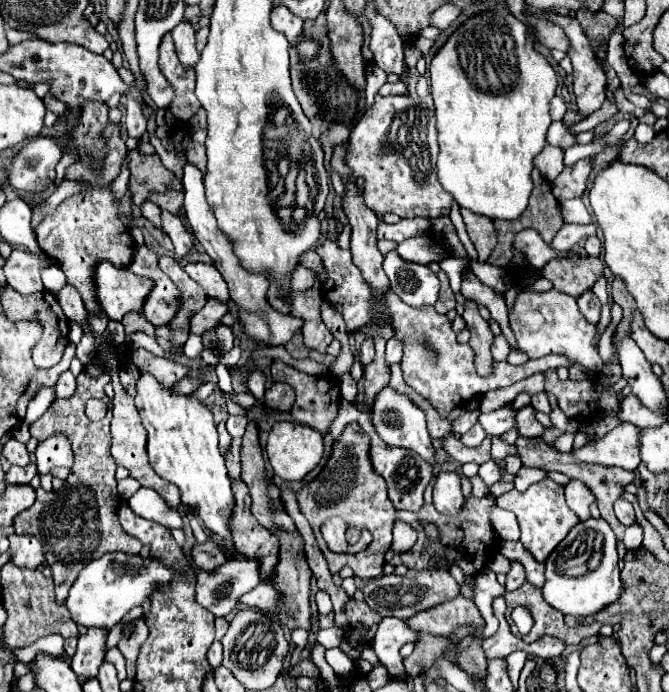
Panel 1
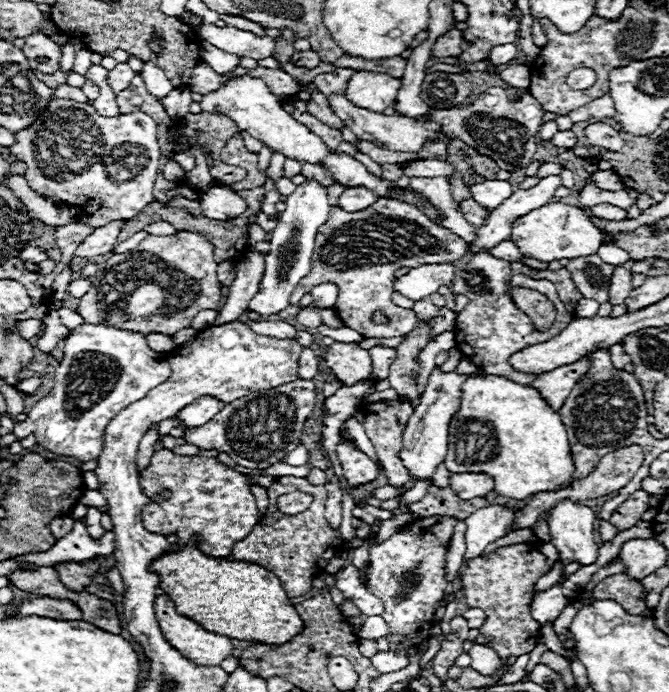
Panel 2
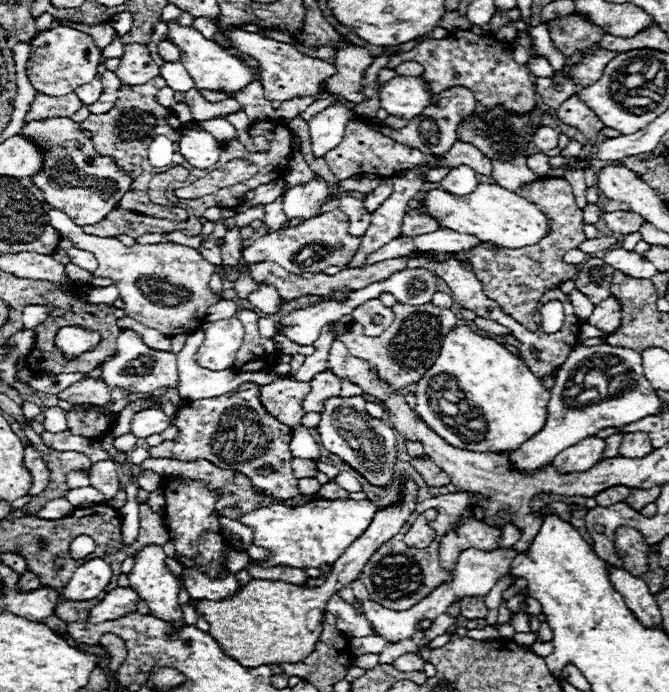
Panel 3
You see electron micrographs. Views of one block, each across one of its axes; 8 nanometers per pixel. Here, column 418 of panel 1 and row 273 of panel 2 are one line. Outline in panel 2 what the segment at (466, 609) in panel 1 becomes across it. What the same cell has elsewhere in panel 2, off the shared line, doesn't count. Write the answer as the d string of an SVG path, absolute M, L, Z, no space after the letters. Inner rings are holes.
M616 266L614 268L614 274L612 274L612 280L610 280L610 298L608 302L610 304L622 304L630 292L632 292L632 272L622 268L622 266Z

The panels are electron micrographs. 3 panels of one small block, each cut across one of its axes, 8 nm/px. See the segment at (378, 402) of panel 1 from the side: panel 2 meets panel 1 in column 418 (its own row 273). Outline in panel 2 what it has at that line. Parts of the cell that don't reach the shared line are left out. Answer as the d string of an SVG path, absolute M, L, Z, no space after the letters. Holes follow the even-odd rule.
M424 264L412 268L406 276L394 280L394 290L404 294L410 300L420 300L438 292L440 286L450 286L454 278L452 264Z

